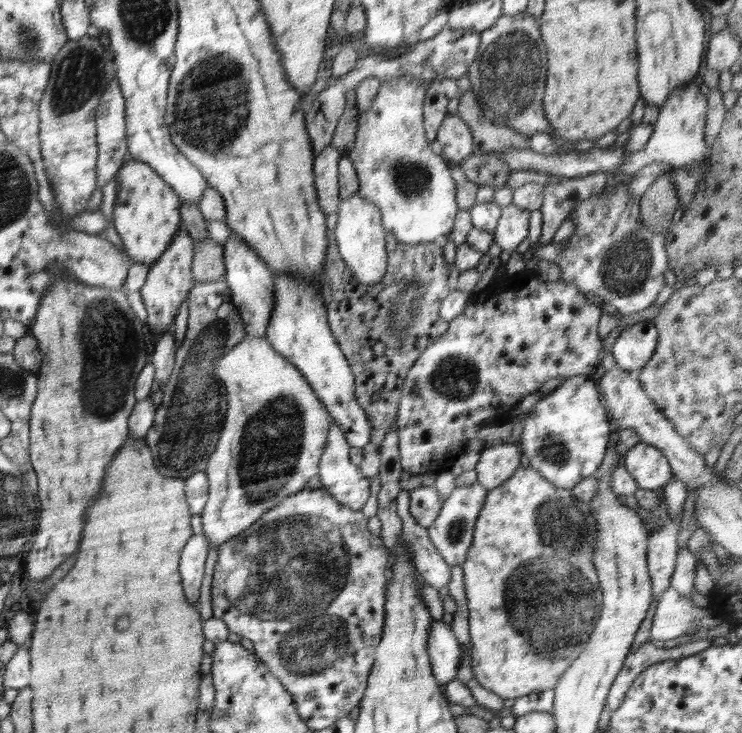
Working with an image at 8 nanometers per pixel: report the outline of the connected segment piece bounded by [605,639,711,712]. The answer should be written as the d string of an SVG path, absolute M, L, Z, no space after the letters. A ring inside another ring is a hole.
M693 639L680 646L667 649L665 647L657 648L649 640L640 646L640 648L636 648L634 652L629 652L626 660L623 662L620 673L616 676L616 679L614 679L610 687L605 704L606 708L610 712L618 710L620 704L624 702L626 692L632 686L634 679L642 672L645 672L650 666L653 666L653 664L665 660L676 660L692 656L697 652L706 650L710 645L711 643L706 639Z

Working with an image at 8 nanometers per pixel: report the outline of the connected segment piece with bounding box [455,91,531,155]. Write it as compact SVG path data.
M472 91L460 93L455 114L464 120L472 131L472 155L495 151L510 152L529 146L530 135L518 133L512 127L496 125L486 119Z

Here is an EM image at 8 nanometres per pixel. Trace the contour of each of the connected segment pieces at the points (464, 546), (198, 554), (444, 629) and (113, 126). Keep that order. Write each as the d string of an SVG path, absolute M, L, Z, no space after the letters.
M478 482L471 486L455 487L448 499L443 502L436 520L427 529L430 541L448 565L462 566L462 563L467 561L468 551L473 542L476 521L484 506L488 491Z
M203 534L193 535L184 545L179 558L179 573L186 600L196 608L199 604L208 548L208 540Z
M433 620L428 631L432 675L440 685L456 679L462 655L462 648L450 628L442 620Z
M115 76L100 95L100 104L96 105L96 174L101 187L117 176L128 157L125 120L125 98Z

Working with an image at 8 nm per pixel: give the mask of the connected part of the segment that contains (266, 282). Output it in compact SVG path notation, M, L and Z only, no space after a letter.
M230 231L228 241L224 243L223 247L226 266L226 274L223 278L230 287L232 302L244 321L245 334L252 335L252 337L266 336L276 294L273 272L266 265L266 261L256 255L255 250L238 233Z

